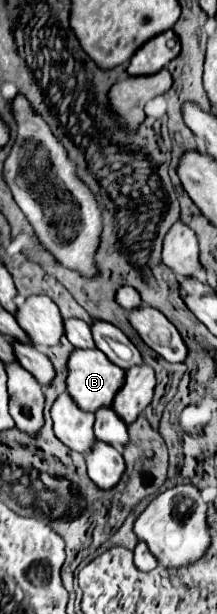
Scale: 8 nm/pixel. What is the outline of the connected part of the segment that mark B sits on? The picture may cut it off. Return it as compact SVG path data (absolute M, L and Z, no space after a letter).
M73 350L67 360L67 392L77 402L79 408L95 412L103 406L111 406L117 390L123 386L125 373L115 366L101 350Z

